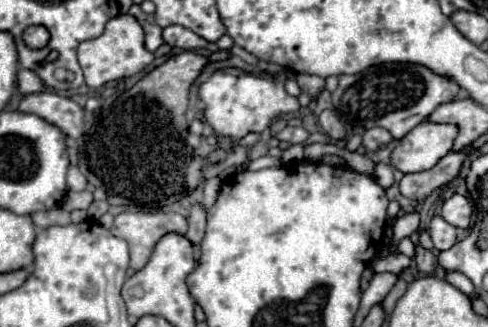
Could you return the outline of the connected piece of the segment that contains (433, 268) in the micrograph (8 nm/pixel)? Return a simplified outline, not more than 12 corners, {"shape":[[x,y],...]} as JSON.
{"shape":[[418,234],[410,240],[416,248],[418,270],[444,280],[446,270],[430,250],[420,246]]}

